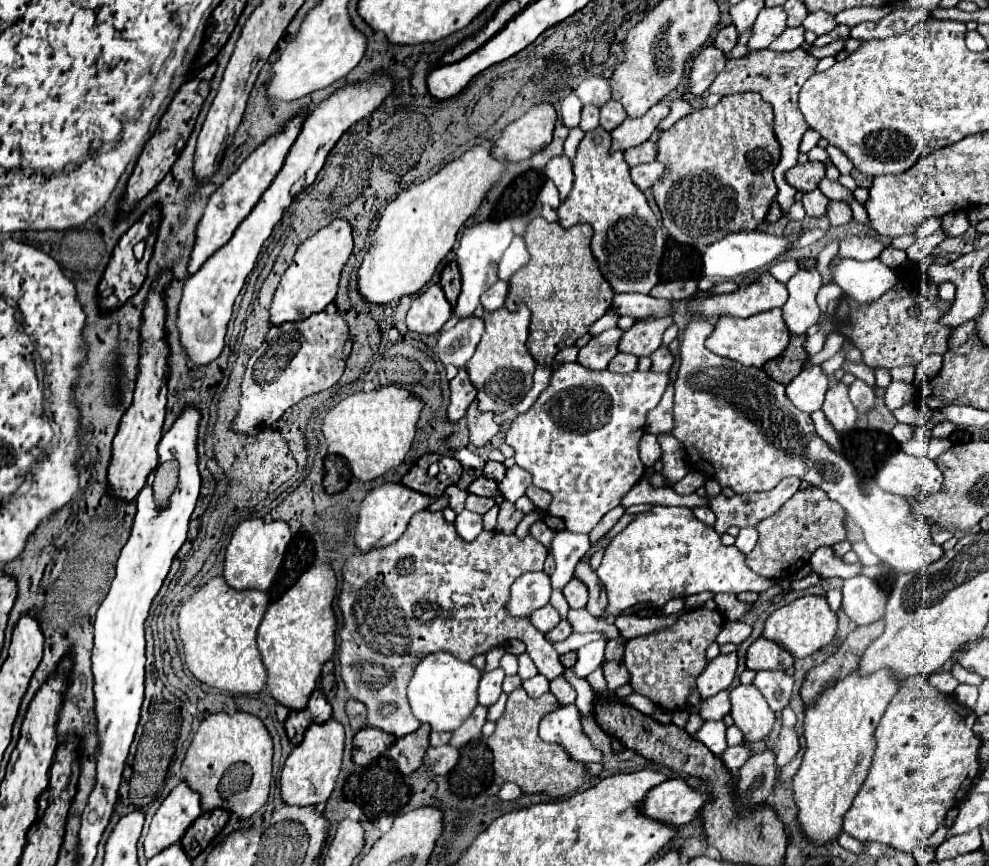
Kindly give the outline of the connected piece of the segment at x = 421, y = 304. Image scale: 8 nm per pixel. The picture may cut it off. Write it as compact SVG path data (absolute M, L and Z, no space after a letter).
M439 284L427 286L407 312L407 328L417 334L437 334L451 318L451 304L447 302Z

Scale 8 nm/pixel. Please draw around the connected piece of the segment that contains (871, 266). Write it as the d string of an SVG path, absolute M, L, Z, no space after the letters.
M833 258L833 284L845 294L861 302L873 302L883 296L897 280L895 270L885 266L881 260L857 262L851 258Z

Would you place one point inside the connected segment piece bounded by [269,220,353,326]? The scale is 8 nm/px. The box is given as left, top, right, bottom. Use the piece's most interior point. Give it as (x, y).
(310, 283)

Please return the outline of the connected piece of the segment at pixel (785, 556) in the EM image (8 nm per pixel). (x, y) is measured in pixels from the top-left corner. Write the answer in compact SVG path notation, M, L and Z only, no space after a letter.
M809 486L805 490L797 490L773 516L757 524L759 542L753 548L753 552L747 554L745 562L753 572L765 578L773 580L793 578L795 572L809 562L815 548L833 546L835 542L847 538L843 518L845 510L837 502L829 500L829 496L819 488Z

